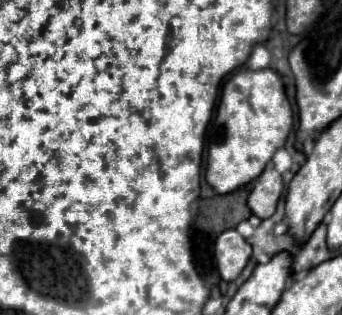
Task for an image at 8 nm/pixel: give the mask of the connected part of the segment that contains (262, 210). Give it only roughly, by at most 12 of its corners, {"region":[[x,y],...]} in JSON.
{"region":[[266,167],[256,179],[248,207],[260,219],[276,211],[282,177]]}

